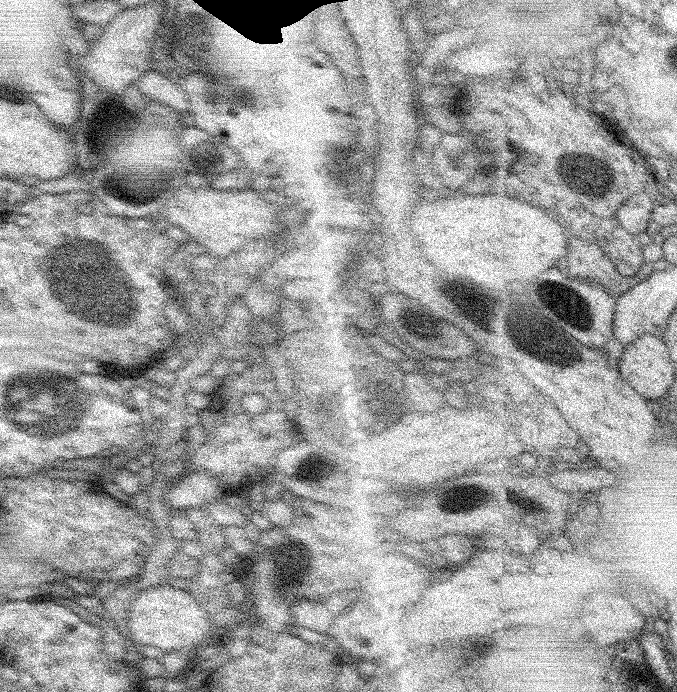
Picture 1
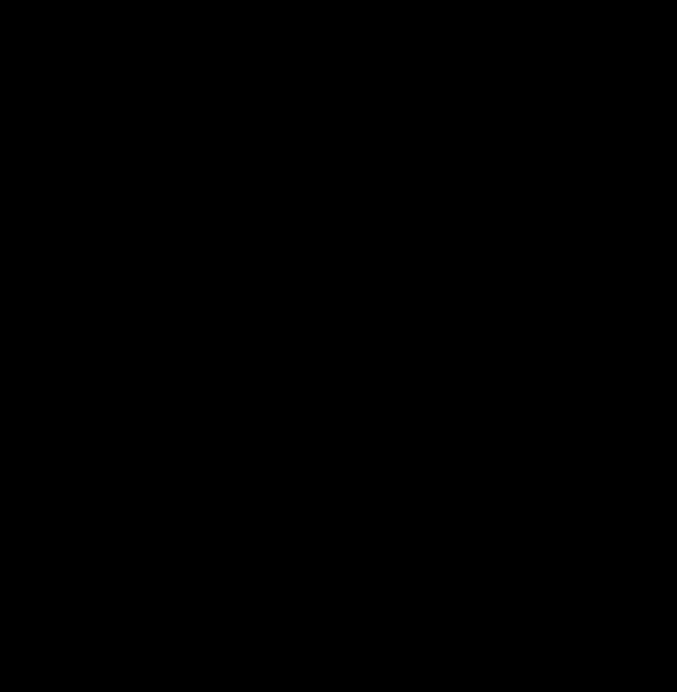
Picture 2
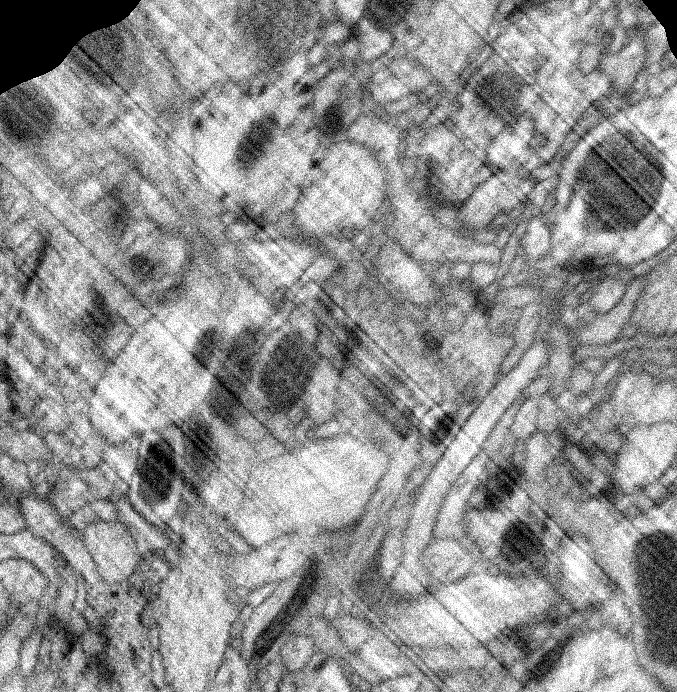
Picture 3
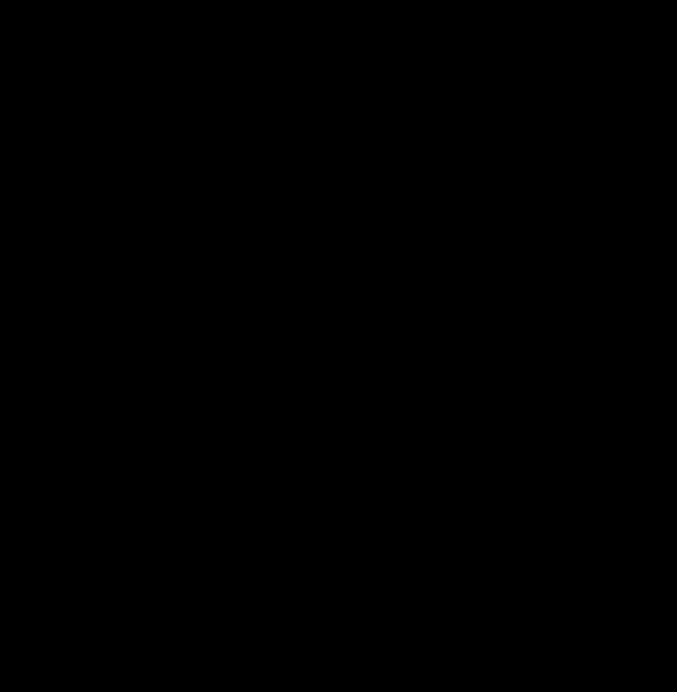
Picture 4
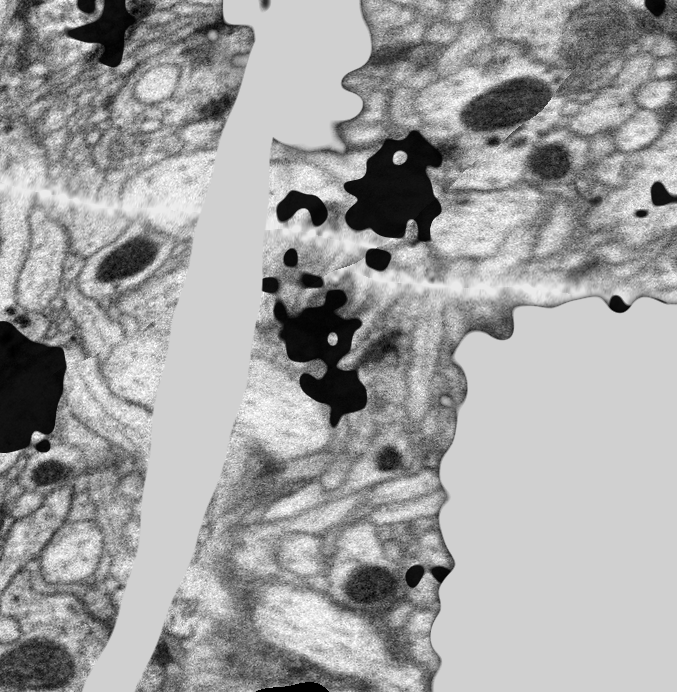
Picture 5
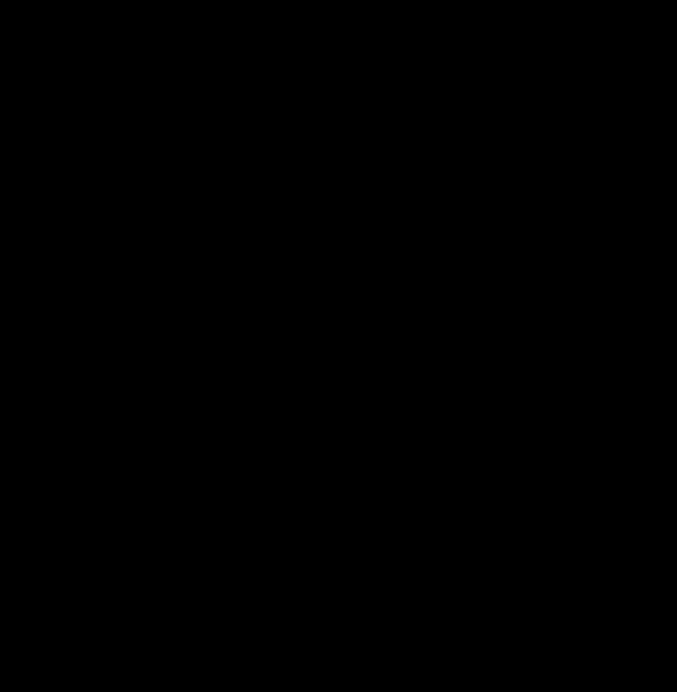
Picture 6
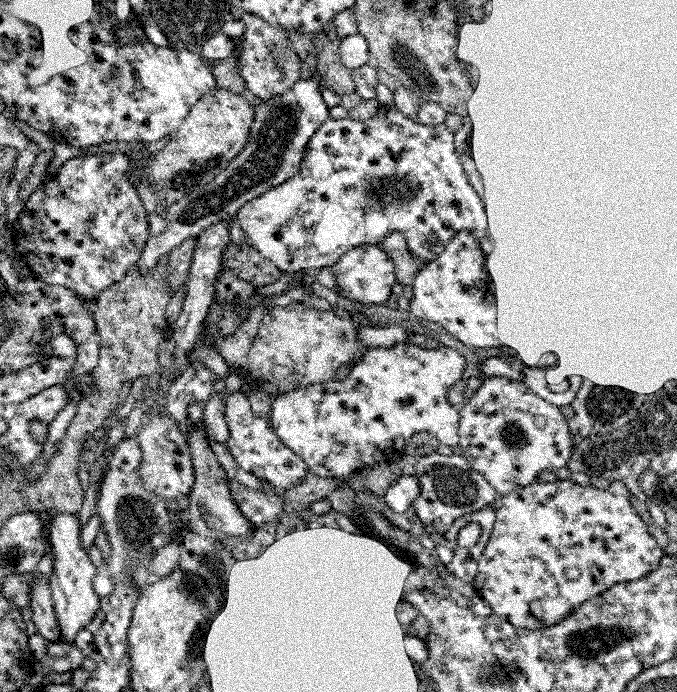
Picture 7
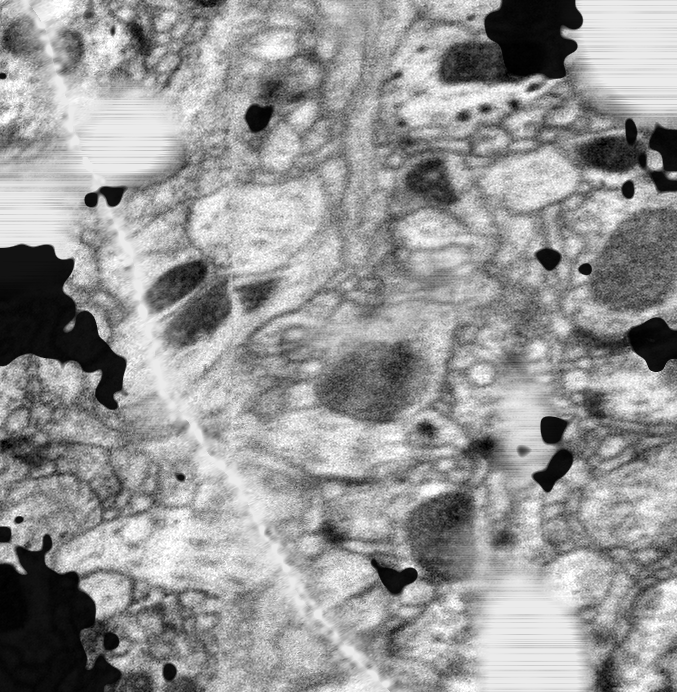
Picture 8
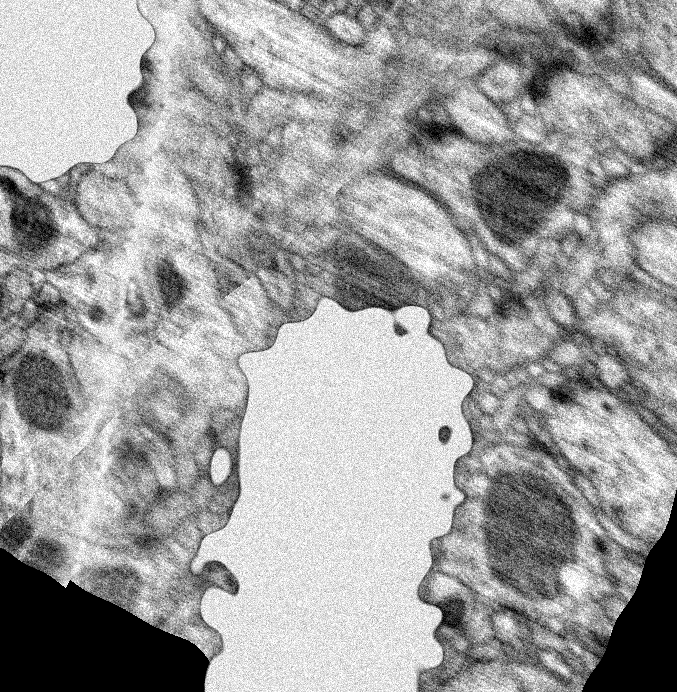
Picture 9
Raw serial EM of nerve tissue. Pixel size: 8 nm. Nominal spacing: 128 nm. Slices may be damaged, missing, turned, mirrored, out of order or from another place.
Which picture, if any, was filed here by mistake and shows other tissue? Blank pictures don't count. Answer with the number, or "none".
7

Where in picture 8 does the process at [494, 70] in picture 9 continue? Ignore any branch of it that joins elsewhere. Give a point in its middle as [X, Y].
[363, 613]

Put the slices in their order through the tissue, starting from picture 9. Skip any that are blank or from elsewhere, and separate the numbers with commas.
9, 8, 1, 3, 5

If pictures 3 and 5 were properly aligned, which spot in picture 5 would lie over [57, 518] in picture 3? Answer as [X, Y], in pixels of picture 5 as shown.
[27, 218]

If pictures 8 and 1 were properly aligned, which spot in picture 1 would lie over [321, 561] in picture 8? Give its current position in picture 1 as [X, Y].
[408, 576]

